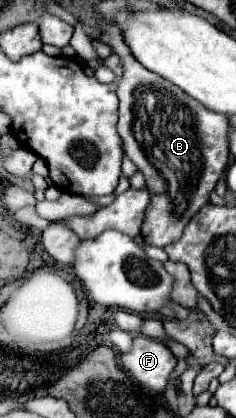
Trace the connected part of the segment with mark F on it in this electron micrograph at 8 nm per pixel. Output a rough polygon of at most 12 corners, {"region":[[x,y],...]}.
{"region":[[134,336],[119,360],[137,384],[166,392],[178,364],[164,342]]}

